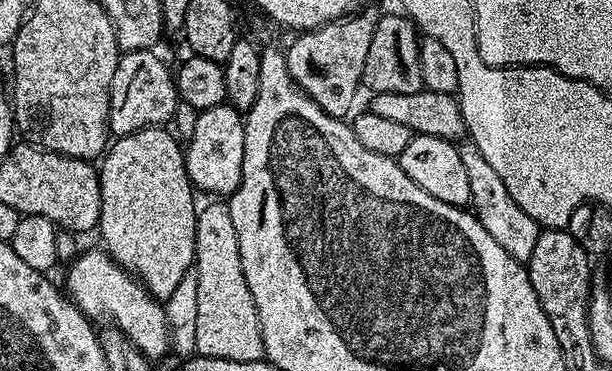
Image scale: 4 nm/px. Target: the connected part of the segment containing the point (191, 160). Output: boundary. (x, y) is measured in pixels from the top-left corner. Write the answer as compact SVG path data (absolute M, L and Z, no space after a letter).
M228 104L207 108L196 115L189 146L184 147L185 167L198 191L206 190L209 196L228 196L239 188L243 172L243 144L245 119L242 111Z

